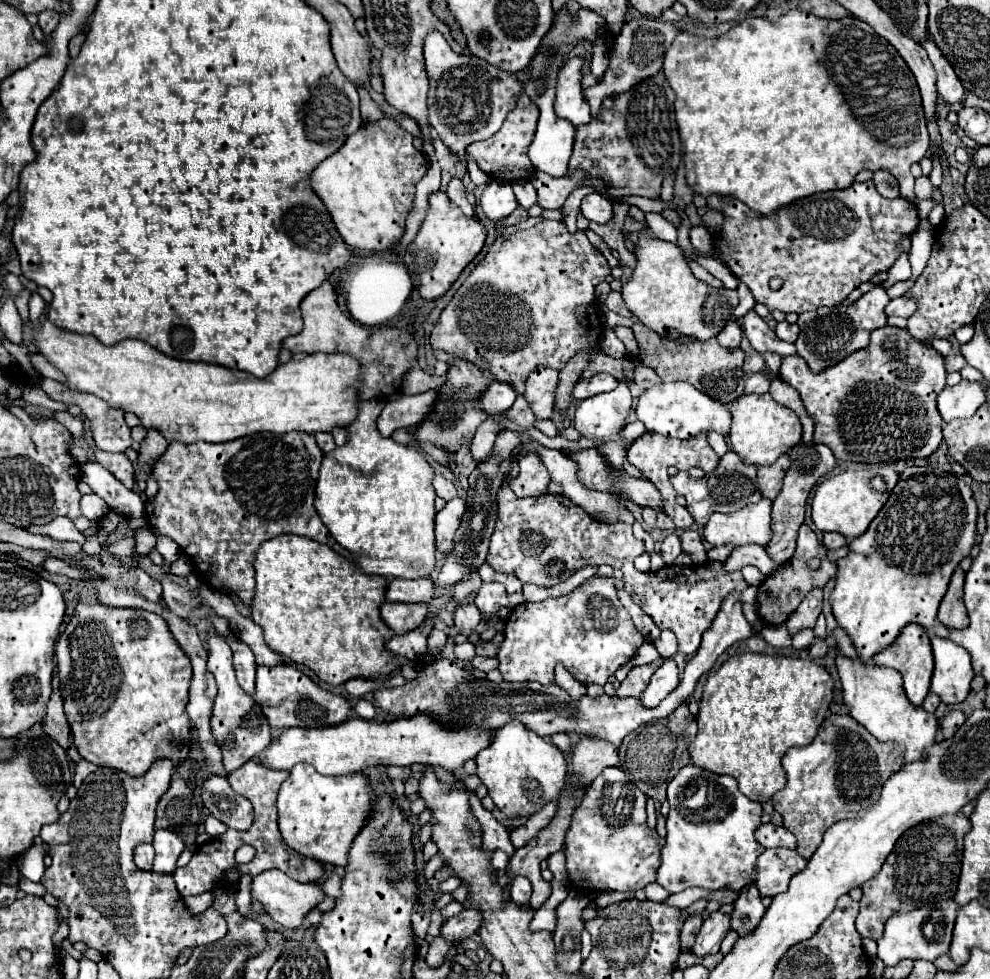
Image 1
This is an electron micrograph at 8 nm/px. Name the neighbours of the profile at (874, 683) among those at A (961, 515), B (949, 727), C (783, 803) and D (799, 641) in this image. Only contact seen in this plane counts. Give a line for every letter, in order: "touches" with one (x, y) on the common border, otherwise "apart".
A: touches (864, 663)
B: touches (938, 728)
C: touches (876, 738)
D: apart

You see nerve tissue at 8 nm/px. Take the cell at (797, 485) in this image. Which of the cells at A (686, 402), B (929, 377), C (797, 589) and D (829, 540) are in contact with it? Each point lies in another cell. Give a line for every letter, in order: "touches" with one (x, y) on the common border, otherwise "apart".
A: apart
B: touches (828, 447)
C: touches (795, 546)
D: apart

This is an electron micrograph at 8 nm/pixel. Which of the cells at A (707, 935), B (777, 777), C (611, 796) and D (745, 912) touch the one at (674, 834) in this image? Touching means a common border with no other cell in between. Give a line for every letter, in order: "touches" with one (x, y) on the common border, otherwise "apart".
A: apart
B: touches (728, 775)
C: touches (659, 860)
D: touches (744, 887)

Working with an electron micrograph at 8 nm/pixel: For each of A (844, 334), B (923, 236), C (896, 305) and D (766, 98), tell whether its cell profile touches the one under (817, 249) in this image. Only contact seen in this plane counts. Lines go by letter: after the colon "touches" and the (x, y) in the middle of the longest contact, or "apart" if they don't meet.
A: touches (811, 309)
B: touches (916, 228)
C: apart
D: touches (784, 206)

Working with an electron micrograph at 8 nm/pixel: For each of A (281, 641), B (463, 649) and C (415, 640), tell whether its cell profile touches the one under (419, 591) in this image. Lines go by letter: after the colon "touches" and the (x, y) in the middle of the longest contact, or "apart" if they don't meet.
A: touches (385, 590)
B: apart
C: apart

